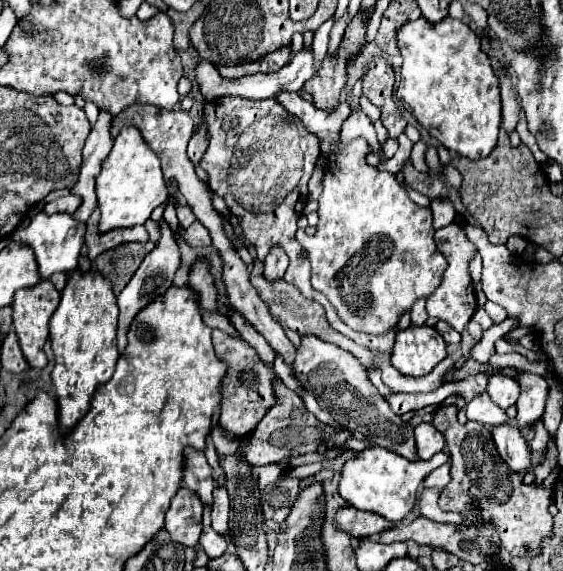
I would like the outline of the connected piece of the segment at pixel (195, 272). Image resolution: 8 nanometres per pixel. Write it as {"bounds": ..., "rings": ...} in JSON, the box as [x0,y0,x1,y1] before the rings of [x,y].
{"bounds":[188,262,216,310],"rings":[[[198,262],[192,266],[190,276],[188,276],[188,284],[198,292],[200,304],[206,310],[216,310],[216,290],[212,284],[212,276],[208,272],[208,264],[206,262]]]}

